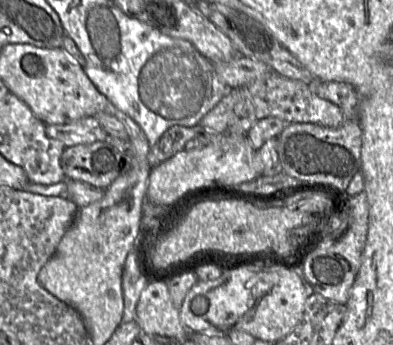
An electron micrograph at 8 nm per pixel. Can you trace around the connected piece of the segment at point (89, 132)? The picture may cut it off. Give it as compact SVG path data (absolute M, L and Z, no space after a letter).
M93 116L68 124L46 125L45 132L48 137L61 141L65 147L103 142L107 137L107 133Z

